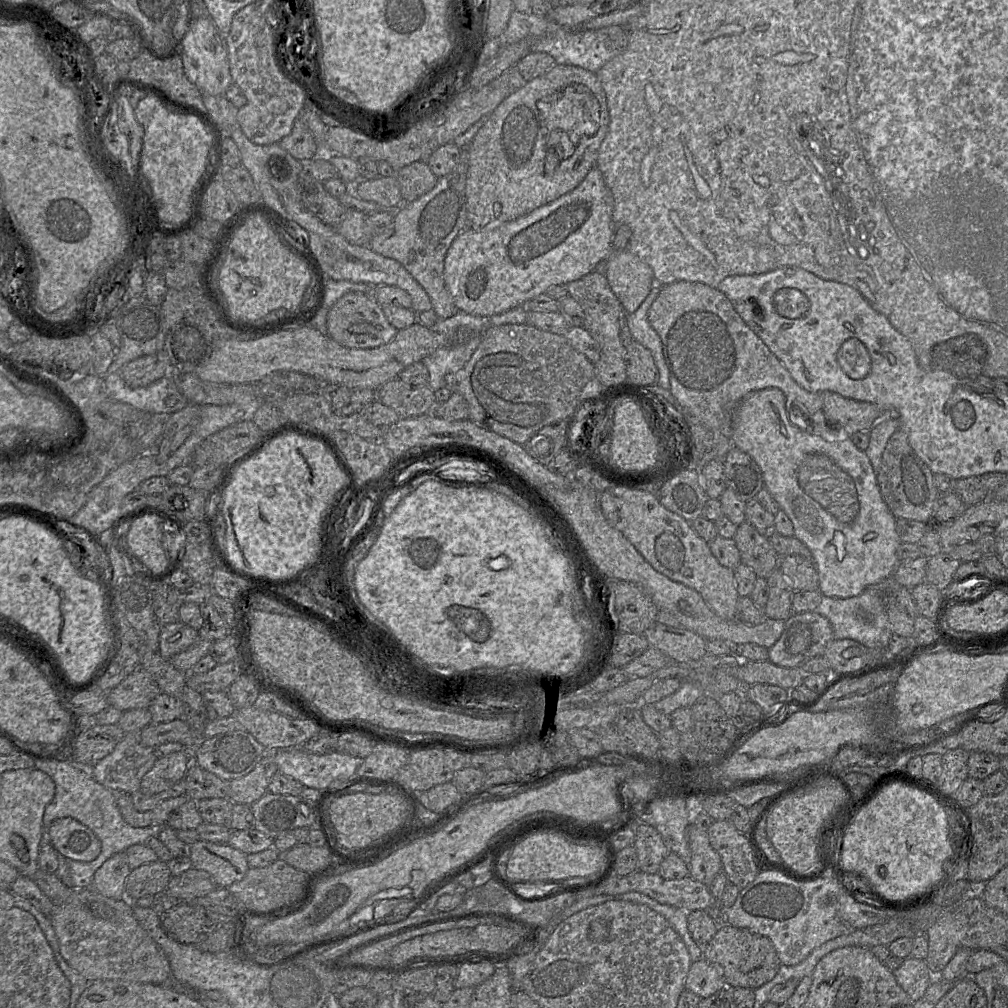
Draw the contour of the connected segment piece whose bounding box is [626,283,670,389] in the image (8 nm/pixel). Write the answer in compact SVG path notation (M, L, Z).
M654 283L650 293L639 308L626 315L626 324L634 339L651 351L659 371L657 384L664 389L670 389L670 376L663 354L663 344L660 336L648 321L648 311L662 286Z

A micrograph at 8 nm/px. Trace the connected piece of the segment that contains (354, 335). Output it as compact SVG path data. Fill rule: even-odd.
M349 292L338 299L328 312L326 333L342 346L369 349L390 342L398 330L385 317L381 305L371 293Z

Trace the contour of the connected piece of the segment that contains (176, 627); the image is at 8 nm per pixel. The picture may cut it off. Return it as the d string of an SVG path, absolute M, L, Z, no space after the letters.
M176 621L162 625L159 636L159 653L165 658L185 650L200 637L200 631Z

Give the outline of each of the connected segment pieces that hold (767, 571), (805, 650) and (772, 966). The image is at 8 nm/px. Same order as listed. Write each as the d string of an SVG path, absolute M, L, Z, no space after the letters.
M748 522L737 526L734 542L741 557L741 563L749 567L758 578L767 577L778 567L779 556L769 538L762 536Z
M817 611L793 613L785 620L780 638L768 649L768 660L785 668L798 667L811 658L823 656L826 647L833 640L833 629L826 617Z
M732 925L719 928L713 939L703 946L703 958L722 968L726 986L730 988L757 989L771 981L782 965L770 939Z

